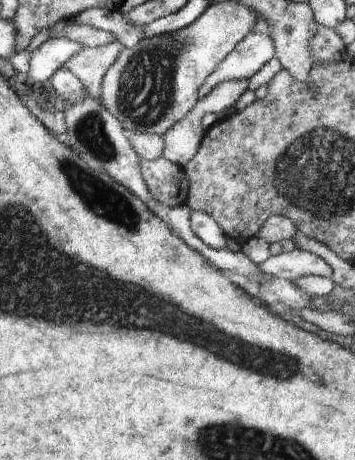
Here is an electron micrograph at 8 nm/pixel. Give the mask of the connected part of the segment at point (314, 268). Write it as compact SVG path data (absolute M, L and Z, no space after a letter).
M295 248L293 251L269 256L265 263L258 265L261 273L281 279L293 280L317 276L332 279L334 271L324 259L314 253Z

